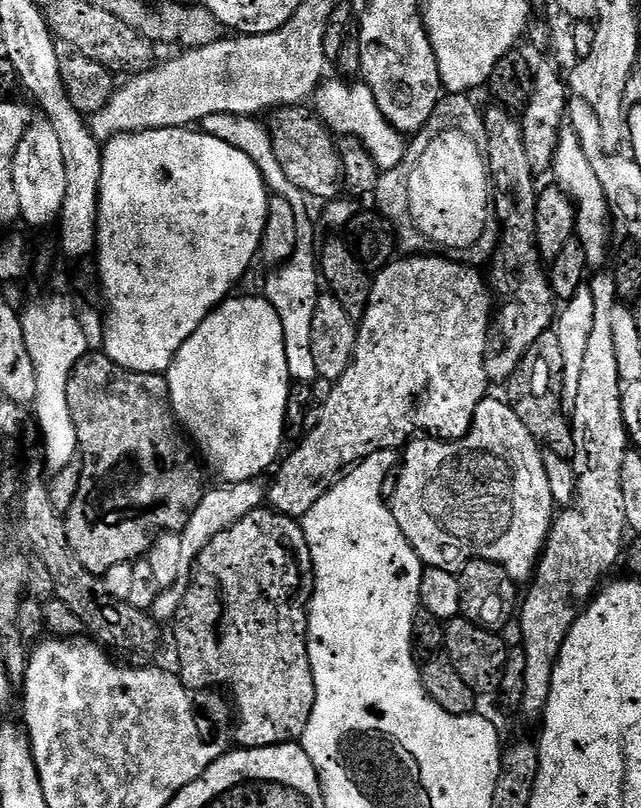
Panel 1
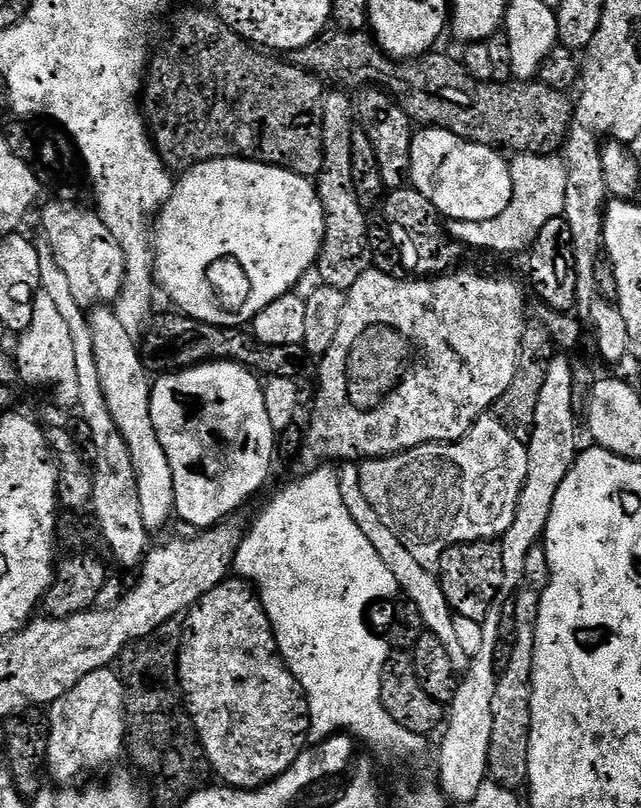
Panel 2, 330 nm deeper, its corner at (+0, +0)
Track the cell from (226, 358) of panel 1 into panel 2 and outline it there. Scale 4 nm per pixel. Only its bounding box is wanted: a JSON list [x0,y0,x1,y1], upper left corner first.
[150,360,278,530]

